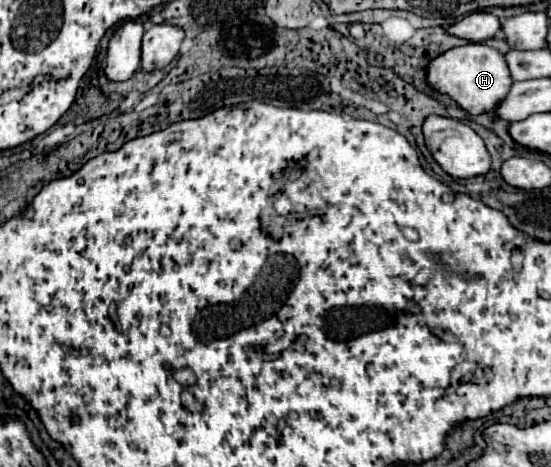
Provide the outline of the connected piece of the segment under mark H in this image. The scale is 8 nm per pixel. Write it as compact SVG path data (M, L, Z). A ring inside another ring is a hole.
M466 43L434 57L426 67L426 83L432 89L452 97L470 115L480 115L496 109L498 101L502 101L502 97L510 91L512 79L506 69L504 55L498 49L484 43Z

